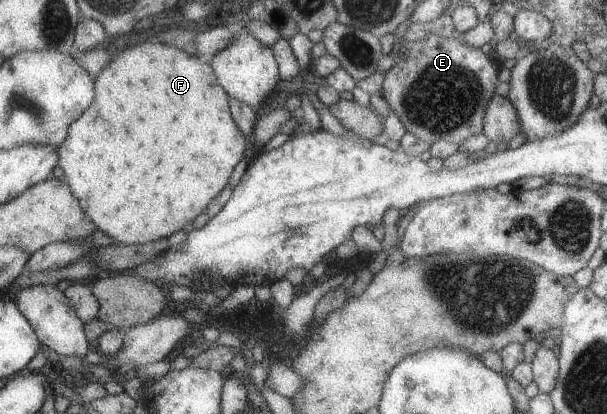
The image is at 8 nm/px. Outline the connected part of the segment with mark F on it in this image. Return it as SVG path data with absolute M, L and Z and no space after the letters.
M141 43L121 51L113 61L96 75L94 81L94 99L81 116L69 125L65 141L58 146L58 166L63 170L65 183L77 202L83 215L96 229L122 245L144 245L161 237L169 238L173 233L188 228L193 219L205 212L211 199L225 187L227 179L235 165L241 161L250 140L243 136L234 125L229 111L229 97L217 83L217 79L207 59L188 55L183 51L163 43Z

